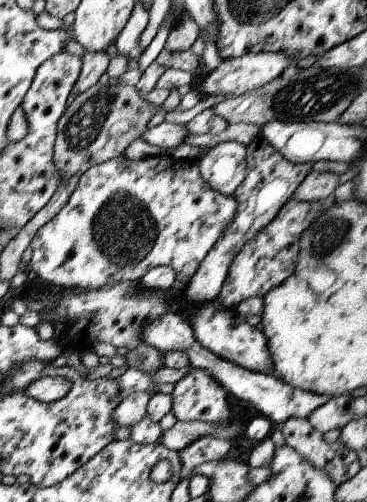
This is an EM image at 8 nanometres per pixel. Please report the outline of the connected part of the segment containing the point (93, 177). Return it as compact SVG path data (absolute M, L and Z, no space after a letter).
M123 154L81 175L68 203L36 232L30 264L38 278L55 290L98 290L109 281L139 283L148 270L165 265L175 271L175 282L183 284L184 291L208 252L231 226L236 210L232 195L221 194L203 180L196 159L176 160L163 154L132 161Z

